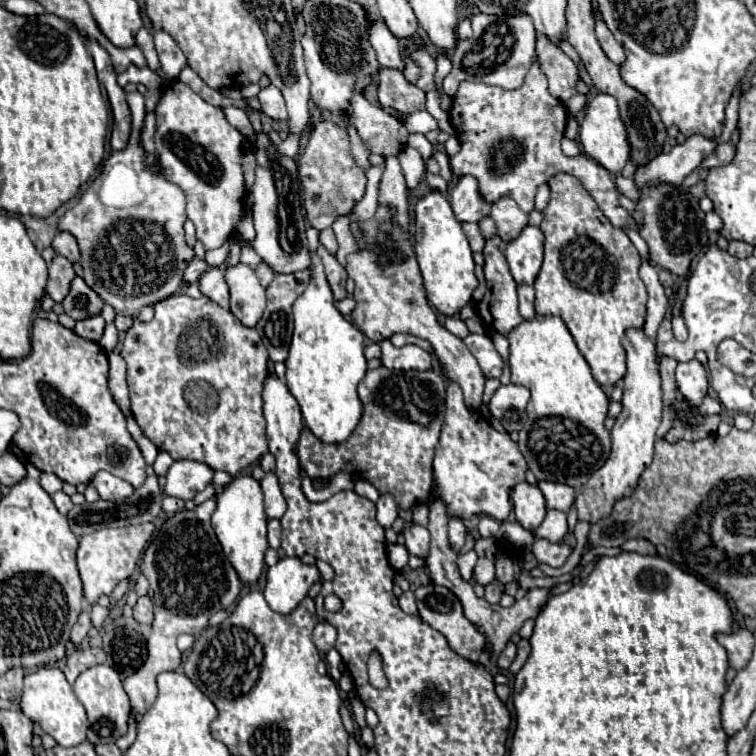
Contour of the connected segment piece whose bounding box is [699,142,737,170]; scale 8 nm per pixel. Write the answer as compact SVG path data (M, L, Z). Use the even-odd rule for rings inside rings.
M725 142L725 144L721 144L711 156L707 156L703 162L701 162L701 170L709 170L709 168L715 168L715 166L725 166L725 164L729 164L733 158L735 158L735 154L737 154L737 148L735 148L735 144L733 142Z

